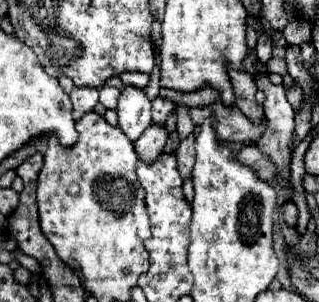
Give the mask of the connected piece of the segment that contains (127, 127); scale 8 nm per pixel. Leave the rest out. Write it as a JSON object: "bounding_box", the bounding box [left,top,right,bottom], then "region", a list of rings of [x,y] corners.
{"bounding_box":[117,86,151,142],"region":[[[125,86],[125,90],[119,96],[117,114],[119,114],[119,128],[131,142],[135,142],[151,124],[151,102],[145,96],[145,90]]]}

